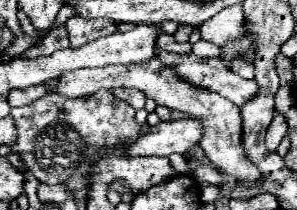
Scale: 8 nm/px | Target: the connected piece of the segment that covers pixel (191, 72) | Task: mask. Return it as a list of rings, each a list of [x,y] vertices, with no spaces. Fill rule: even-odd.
[[[156,49],[156,55],[162,55],[166,63],[178,63],[178,73],[190,83],[198,83],[198,87],[206,87],[210,91],[218,91],[222,97],[230,99],[236,105],[244,105],[252,97],[258,95],[258,83],[242,79],[234,71],[230,71],[218,57],[214,59],[202,59],[196,55],[178,55],[168,53],[162,49]]]

